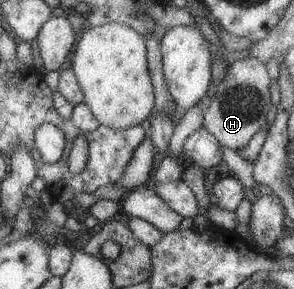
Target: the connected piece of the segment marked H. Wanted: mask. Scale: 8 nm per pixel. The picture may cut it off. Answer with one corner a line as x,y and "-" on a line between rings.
245,57
232,61
226,67
226,76
222,78
210,97
206,112
203,114
203,127
222,147
234,152
242,150
246,142
265,125
266,114
271,108
268,86
271,80
266,65
254,58

